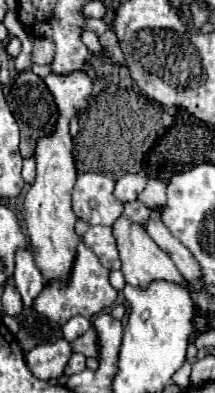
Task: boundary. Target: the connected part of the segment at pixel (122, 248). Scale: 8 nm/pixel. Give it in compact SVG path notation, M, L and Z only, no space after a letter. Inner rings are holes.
M120 215L112 225L112 235L114 235L116 245L118 245L118 253L120 253L120 261L122 261L122 273L126 277L126 283L130 283L134 287L146 287L146 283L150 283L154 279L164 279L164 281L174 281L178 285L186 285L184 277L178 273L172 259L146 235L142 225Z

